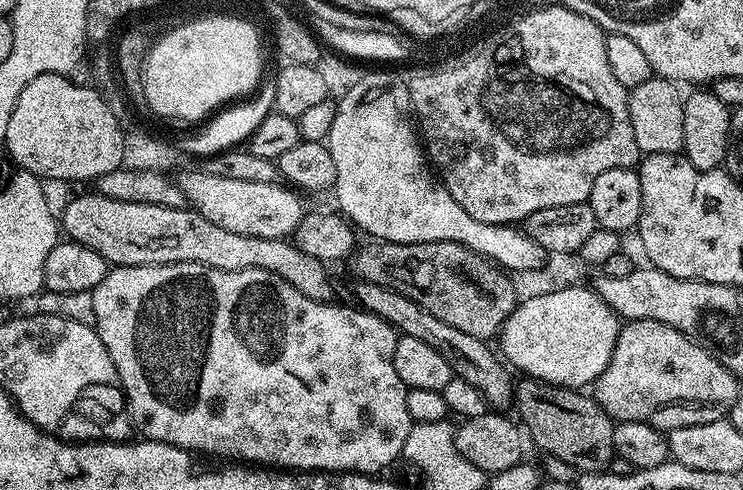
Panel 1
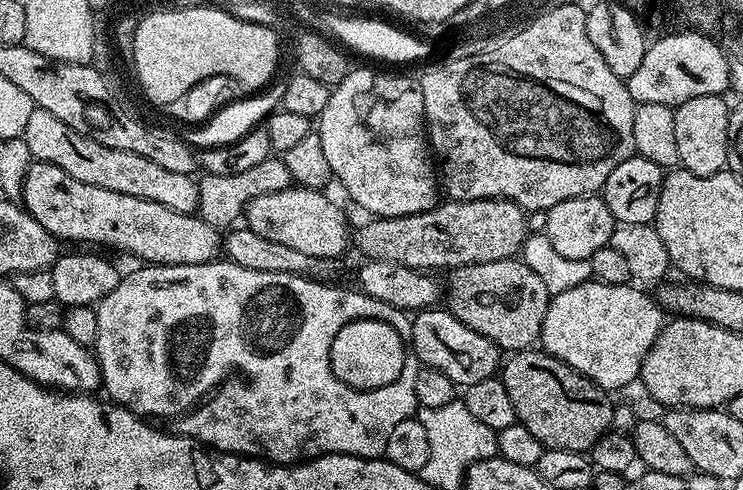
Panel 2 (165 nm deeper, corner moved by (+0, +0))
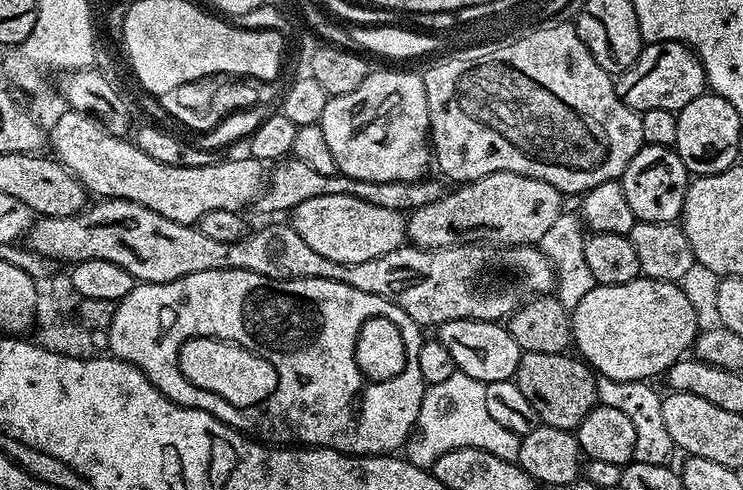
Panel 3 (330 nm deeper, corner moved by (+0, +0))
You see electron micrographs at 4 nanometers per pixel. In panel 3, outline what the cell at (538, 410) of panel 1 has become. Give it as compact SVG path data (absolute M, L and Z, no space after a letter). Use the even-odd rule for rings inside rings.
M525 352L520 357L514 379L522 394L526 394L530 406L534 406L540 424L554 426L558 430L572 432L598 403L597 375L583 360L572 354Z

